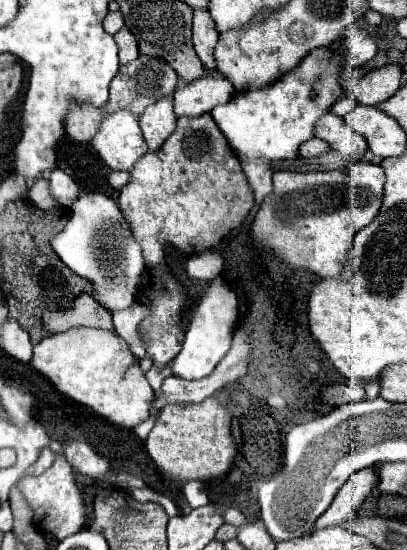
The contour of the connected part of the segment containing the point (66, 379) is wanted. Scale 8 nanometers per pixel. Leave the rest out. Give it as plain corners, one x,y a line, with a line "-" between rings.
76,327
64,333
48,335
34,345
30,365
52,381
62,395
100,417
108,417
108,421
114,425
134,429
150,417
154,391
144,377
140,361
132,355
128,343
116,335
116,331

